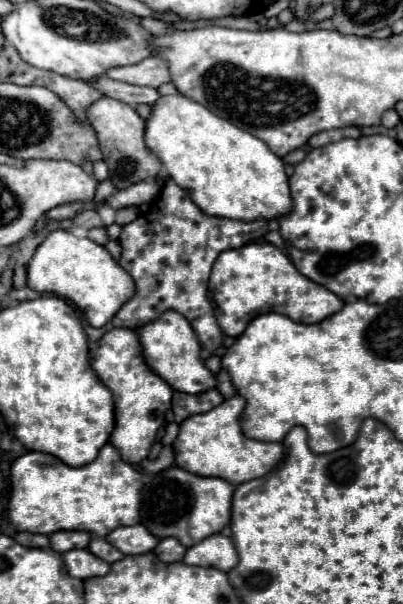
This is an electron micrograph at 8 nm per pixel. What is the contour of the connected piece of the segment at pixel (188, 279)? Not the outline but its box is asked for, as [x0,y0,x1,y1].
[111,179,267,357]

